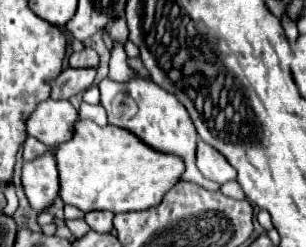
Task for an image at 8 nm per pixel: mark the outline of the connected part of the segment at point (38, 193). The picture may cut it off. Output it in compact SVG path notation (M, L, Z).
M46 151L34 161L26 161L22 167L22 185L30 205L40 213L58 193L58 169L52 151Z

